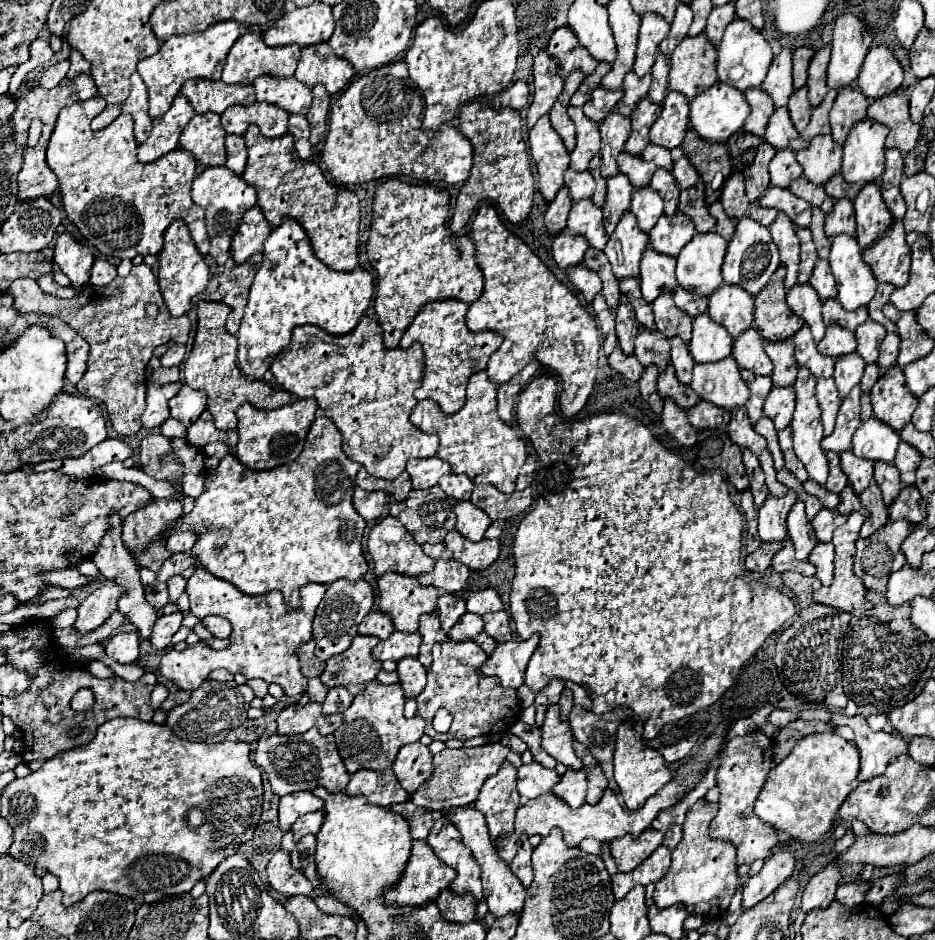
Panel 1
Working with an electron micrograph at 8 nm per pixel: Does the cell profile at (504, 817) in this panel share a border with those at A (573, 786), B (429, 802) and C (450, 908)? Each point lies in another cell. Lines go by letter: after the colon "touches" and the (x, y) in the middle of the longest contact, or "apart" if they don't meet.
A: apart
B: touches (485, 781)
C: apart

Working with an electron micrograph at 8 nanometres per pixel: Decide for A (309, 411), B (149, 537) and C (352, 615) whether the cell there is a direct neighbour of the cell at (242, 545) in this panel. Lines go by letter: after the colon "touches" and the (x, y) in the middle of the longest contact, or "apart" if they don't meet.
A: touches (280, 464)
B: touches (176, 522)
C: touches (345, 579)

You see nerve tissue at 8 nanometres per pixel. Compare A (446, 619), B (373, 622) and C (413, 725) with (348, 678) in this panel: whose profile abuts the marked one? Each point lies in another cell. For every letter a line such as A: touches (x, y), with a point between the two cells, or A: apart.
A: apart
B: touches (369, 635)
C: touches (365, 687)

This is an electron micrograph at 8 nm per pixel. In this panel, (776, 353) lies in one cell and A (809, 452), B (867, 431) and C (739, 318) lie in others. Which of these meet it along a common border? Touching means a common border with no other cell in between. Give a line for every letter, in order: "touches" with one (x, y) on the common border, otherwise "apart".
A: touches (795, 377)
B: apart
C: apart

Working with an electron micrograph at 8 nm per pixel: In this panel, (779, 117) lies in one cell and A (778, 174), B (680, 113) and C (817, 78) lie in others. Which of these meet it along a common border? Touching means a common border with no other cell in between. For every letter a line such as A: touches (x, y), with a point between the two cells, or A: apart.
A: touches (786, 148)
B: apart
C: apart

